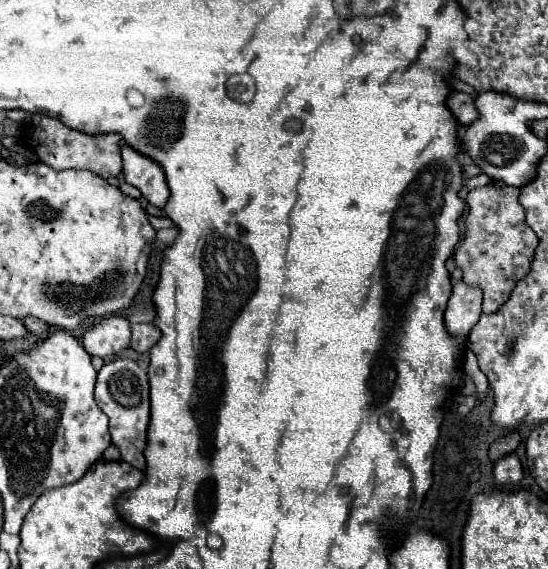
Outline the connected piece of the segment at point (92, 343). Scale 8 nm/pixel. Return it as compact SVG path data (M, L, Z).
M118 316L104 318L84 332L82 344L90 356L116 356L130 344L130 322Z

